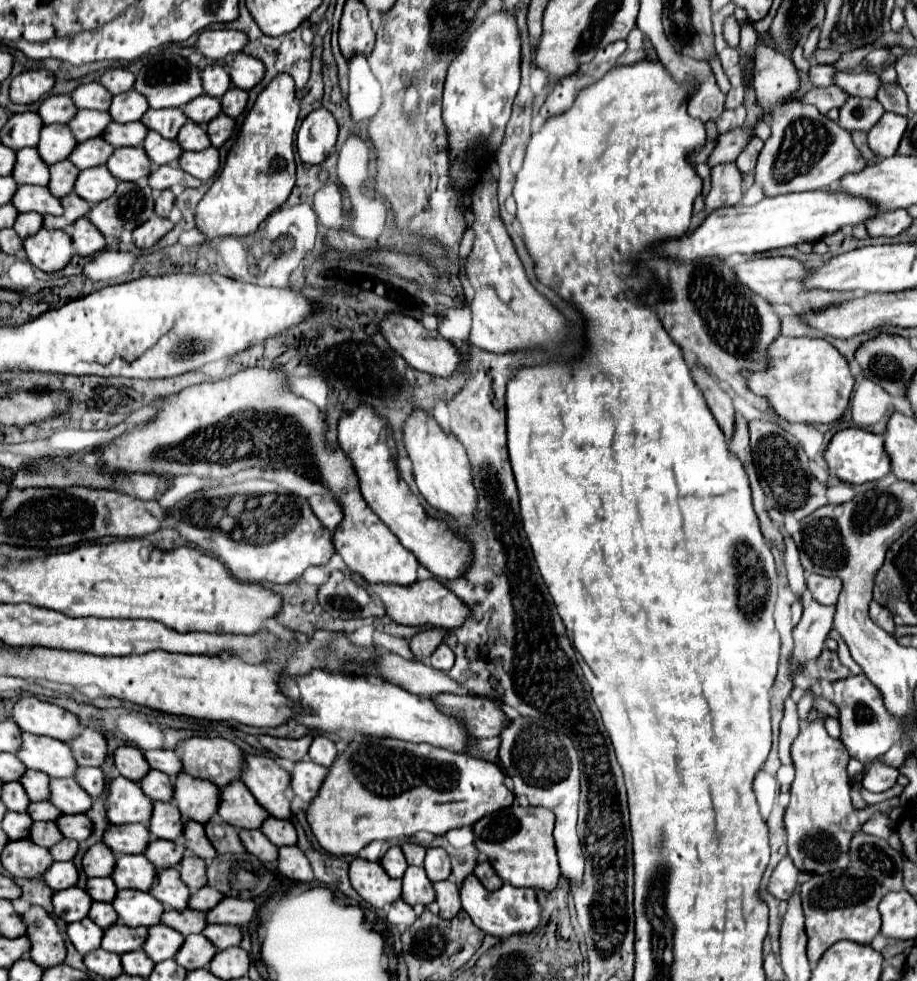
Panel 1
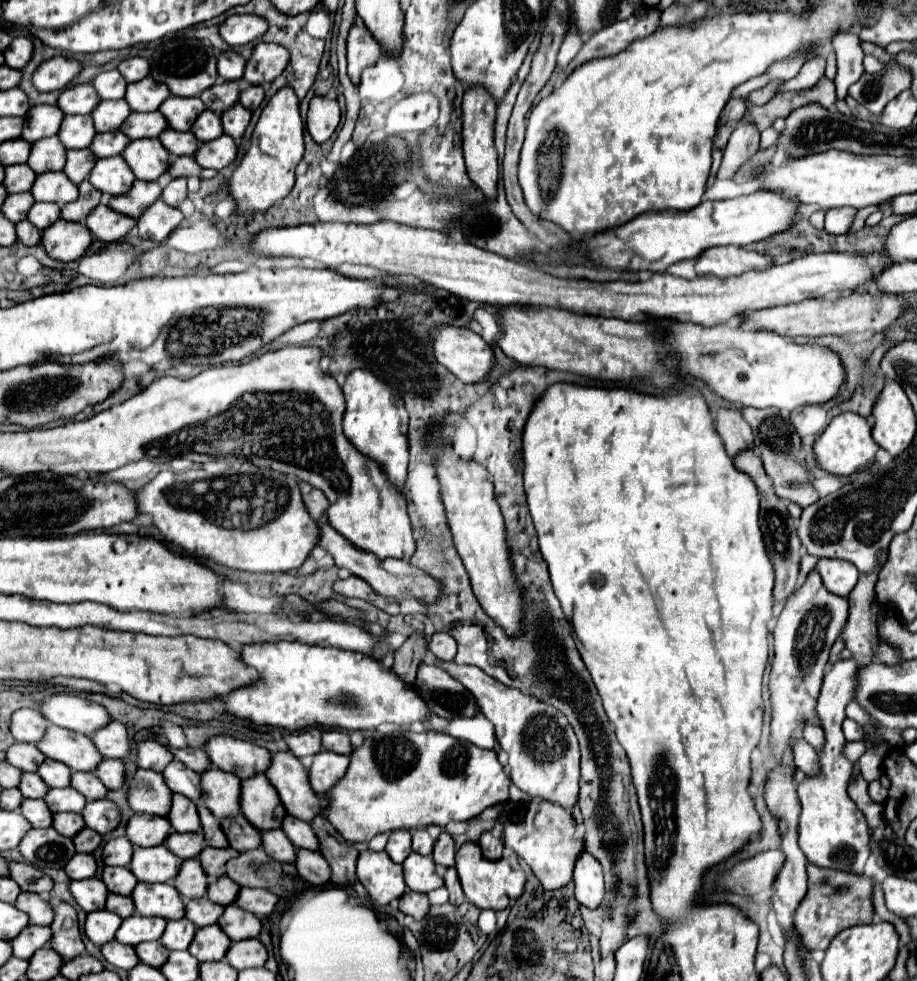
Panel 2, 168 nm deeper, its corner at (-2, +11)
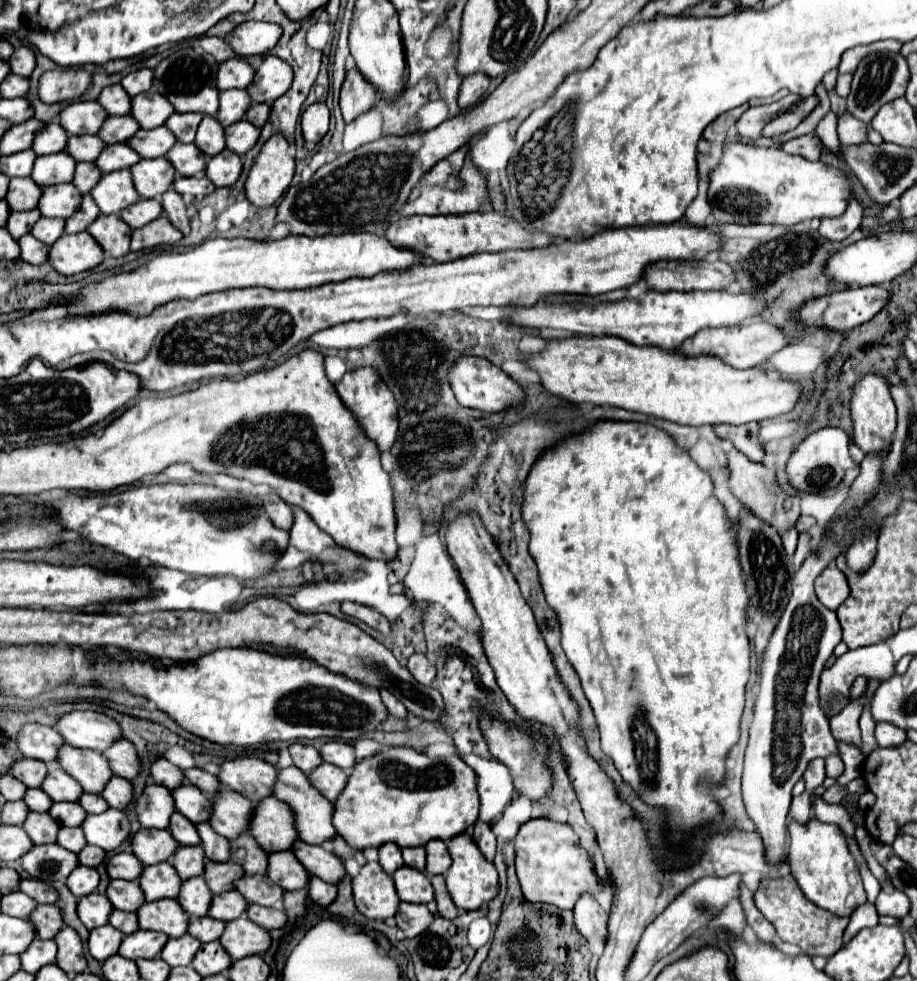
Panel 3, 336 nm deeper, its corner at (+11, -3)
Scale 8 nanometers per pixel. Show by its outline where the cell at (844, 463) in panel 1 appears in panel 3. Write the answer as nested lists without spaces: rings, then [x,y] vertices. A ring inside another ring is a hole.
[[[821,428],[813,434],[809,434],[791,454],[789,462],[787,462],[787,482],[799,490],[799,492],[821,492],[821,490],[829,490],[835,488],[845,470],[853,468],[855,462],[851,460],[849,454],[849,438],[841,428]]]

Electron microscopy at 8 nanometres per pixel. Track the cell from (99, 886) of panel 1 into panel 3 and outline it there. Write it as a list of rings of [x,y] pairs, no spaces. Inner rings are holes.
[[[111,880],[107,888],[107,898],[117,910],[125,912],[139,910],[141,902],[145,900],[141,898],[141,886],[137,886],[137,882],[127,882],[127,880]]]

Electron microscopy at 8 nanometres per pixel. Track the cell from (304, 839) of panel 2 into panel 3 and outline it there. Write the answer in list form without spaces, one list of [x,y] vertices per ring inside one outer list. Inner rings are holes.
[[[297,840],[293,844],[293,854],[311,874],[317,874],[317,878],[323,878],[329,884],[339,884],[345,878],[341,858],[337,858],[333,852],[327,852],[323,846],[311,846]]]

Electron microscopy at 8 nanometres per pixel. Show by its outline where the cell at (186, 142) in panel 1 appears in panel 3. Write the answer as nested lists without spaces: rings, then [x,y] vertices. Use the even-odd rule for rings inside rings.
[[[203,116],[195,144],[207,156],[217,156],[221,150],[225,150],[225,128],[213,116]]]

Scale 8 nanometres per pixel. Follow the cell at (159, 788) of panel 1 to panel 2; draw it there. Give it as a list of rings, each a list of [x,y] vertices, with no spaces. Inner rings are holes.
[[[172,760],[164,772],[162,772],[164,780],[166,780],[166,786],[172,790],[172,792],[178,792],[178,794],[184,794],[188,796],[190,800],[198,800],[200,798],[200,782],[198,782],[198,772],[186,768],[184,764],[180,764],[178,760]]]

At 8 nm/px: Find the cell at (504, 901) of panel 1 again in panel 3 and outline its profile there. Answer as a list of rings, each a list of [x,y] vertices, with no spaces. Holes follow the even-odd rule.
[[[467,834],[453,836],[447,846],[449,846],[449,854],[453,858],[451,868],[445,872],[449,894],[457,908],[479,910],[485,902],[489,902],[491,898],[497,896],[497,886],[499,886],[497,870],[495,870],[493,862],[485,862],[485,856],[481,854],[481,850],[477,850],[477,844]]]

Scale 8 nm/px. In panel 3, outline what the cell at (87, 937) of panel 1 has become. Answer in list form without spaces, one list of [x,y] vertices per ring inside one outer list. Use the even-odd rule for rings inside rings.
[[[111,924],[91,930],[91,934],[89,934],[89,954],[99,962],[103,962],[105,958],[111,958],[113,954],[117,954],[123,936],[125,934],[121,934]]]

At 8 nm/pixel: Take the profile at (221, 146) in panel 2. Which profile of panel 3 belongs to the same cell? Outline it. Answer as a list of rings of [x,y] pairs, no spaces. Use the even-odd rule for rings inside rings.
[[[223,150],[221,154],[209,158],[205,174],[215,186],[233,186],[241,176],[241,170],[241,158],[231,150]]]

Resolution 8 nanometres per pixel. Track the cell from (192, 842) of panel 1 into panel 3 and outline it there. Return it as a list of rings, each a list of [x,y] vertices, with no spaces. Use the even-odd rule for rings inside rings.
[[[207,822],[197,824],[197,830],[203,840],[203,848],[205,848],[207,858],[215,860],[215,862],[227,862],[229,860],[229,840],[221,838],[221,834],[211,830],[207,826]]]

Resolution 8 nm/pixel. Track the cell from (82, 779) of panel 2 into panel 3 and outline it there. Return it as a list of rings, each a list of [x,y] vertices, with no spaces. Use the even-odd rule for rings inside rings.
[[[83,794],[83,796],[79,798],[79,802],[81,802],[81,806],[83,806],[89,814],[101,814],[101,812],[105,812],[105,810],[109,808],[109,804],[105,802],[105,798],[101,798],[99,794]]]

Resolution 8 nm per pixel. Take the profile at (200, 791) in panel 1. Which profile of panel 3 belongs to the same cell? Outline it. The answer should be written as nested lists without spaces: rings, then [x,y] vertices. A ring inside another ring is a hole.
[[[221,788],[217,796],[211,796],[213,800],[213,816],[209,824],[213,826],[215,832],[221,836],[233,840],[241,836],[243,832],[249,832],[249,810],[253,810],[253,802],[249,798]]]

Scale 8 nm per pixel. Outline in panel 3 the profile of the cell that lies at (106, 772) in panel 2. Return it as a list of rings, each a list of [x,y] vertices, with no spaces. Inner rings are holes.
[[[113,776],[101,794],[111,808],[125,810],[133,802],[133,784],[125,778]]]

